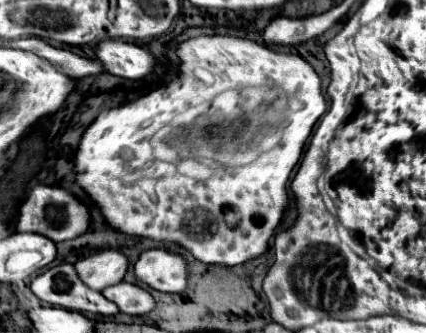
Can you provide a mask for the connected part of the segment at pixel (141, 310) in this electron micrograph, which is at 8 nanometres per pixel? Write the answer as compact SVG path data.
M125 281L113 287L107 287L103 295L111 299L119 307L121 313L127 313L127 315L145 315L155 307L153 297L145 289L141 289L139 285L125 283Z

